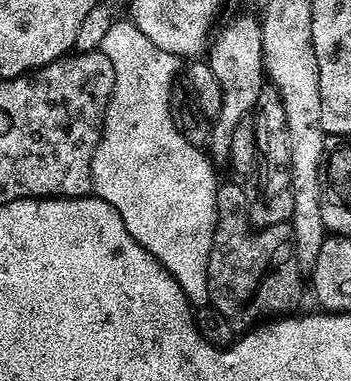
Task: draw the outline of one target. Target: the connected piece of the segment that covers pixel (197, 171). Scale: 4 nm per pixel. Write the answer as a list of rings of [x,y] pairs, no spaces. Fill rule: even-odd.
[[[114,21],[99,50],[111,61],[111,69],[115,69],[115,85],[103,116],[101,139],[91,161],[92,194],[107,201],[107,205],[123,217],[127,233],[173,274],[194,308],[208,307],[207,261],[217,224],[219,179],[213,176],[213,165],[206,152],[191,145],[191,141],[181,135],[175,121],[171,121],[169,96],[175,86],[173,78],[177,75],[179,59],[145,37],[132,21]]]

